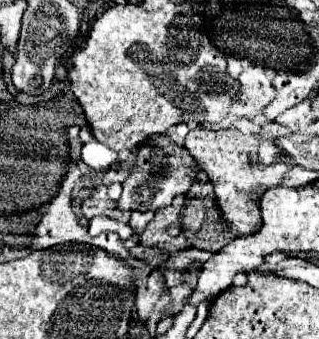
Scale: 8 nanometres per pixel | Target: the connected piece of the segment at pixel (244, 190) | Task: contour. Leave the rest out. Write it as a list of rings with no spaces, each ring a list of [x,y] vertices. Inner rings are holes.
[[[239,120],[235,124],[235,128],[229,130],[219,130],[219,132],[211,132],[211,130],[191,130],[185,138],[185,148],[189,150],[189,154],[197,160],[197,164],[207,172],[213,190],[215,190],[215,210],[219,210],[219,224],[223,224],[225,232],[243,238],[243,236],[251,236],[257,234],[261,230],[261,210],[255,204],[255,200],[251,198],[251,194],[257,190],[257,186],[267,186],[267,188],[275,188],[281,186],[283,178],[287,176],[287,172],[291,170],[287,166],[285,160],[277,160],[269,166],[259,162],[259,140],[265,138],[269,142],[279,142],[279,138],[283,138],[287,132],[283,126],[275,124],[275,122],[267,122],[263,126],[253,124],[251,120]]]

